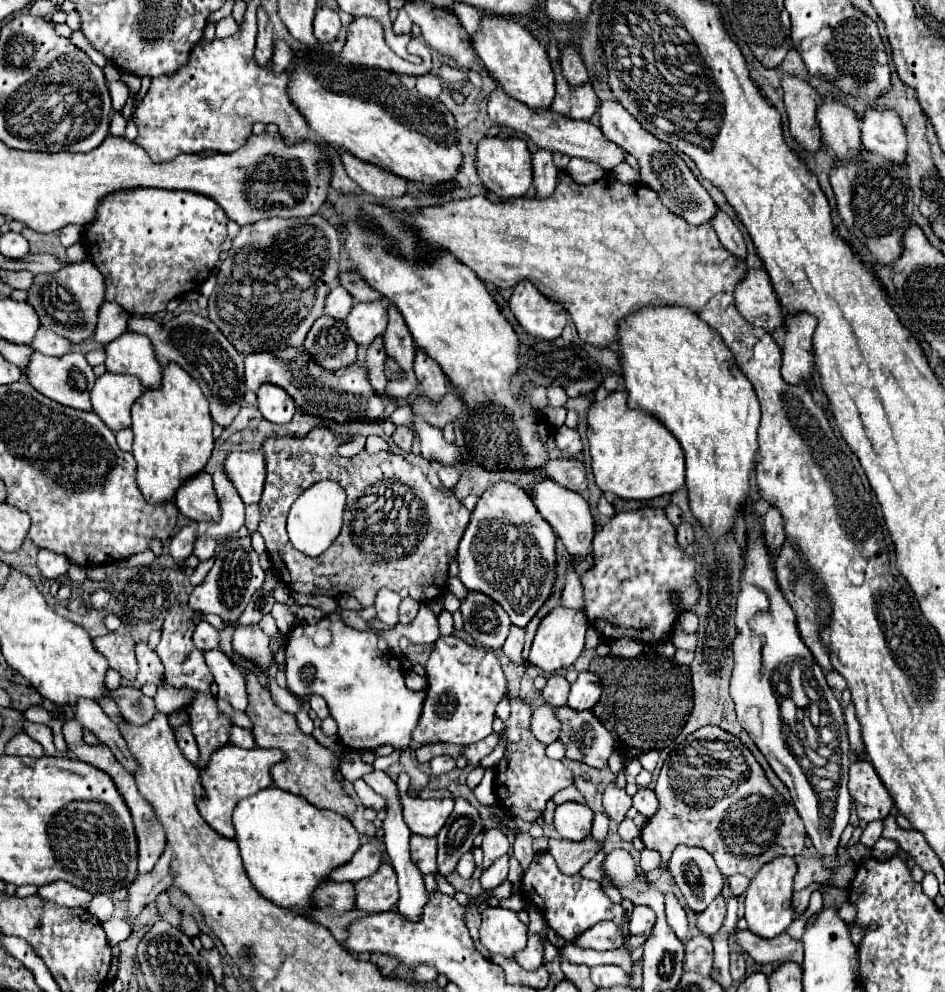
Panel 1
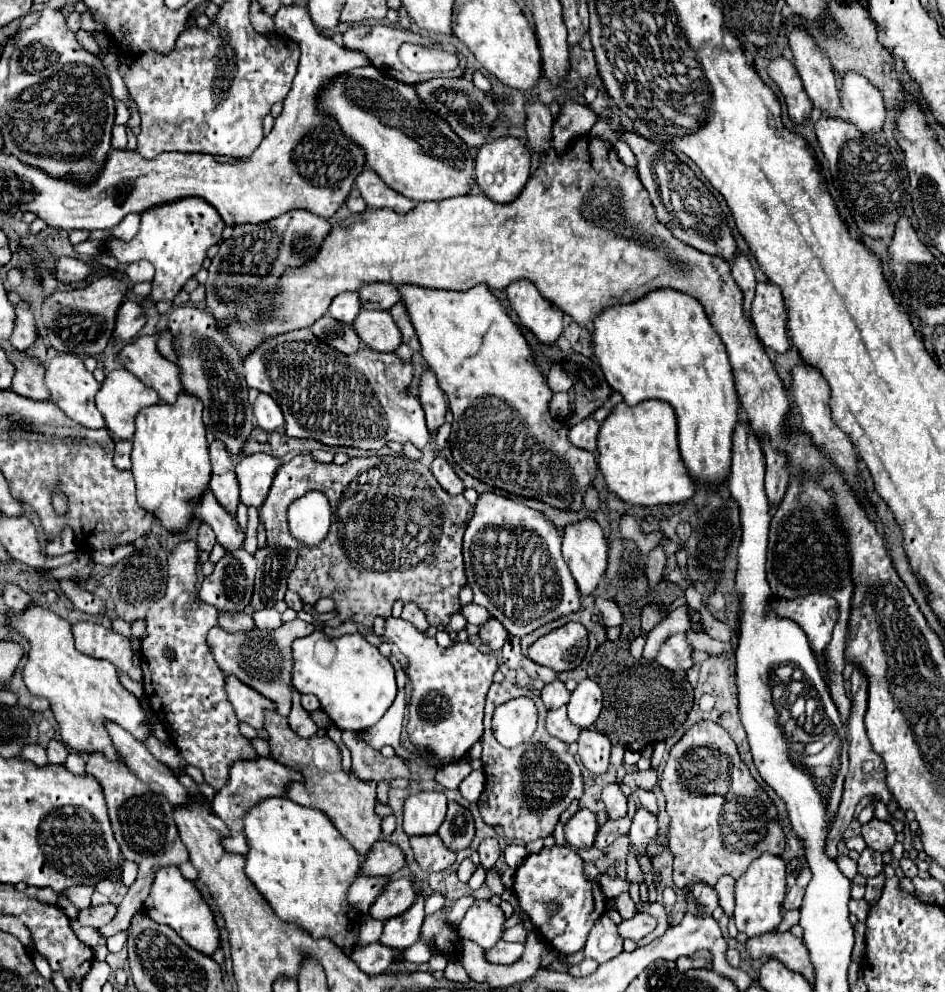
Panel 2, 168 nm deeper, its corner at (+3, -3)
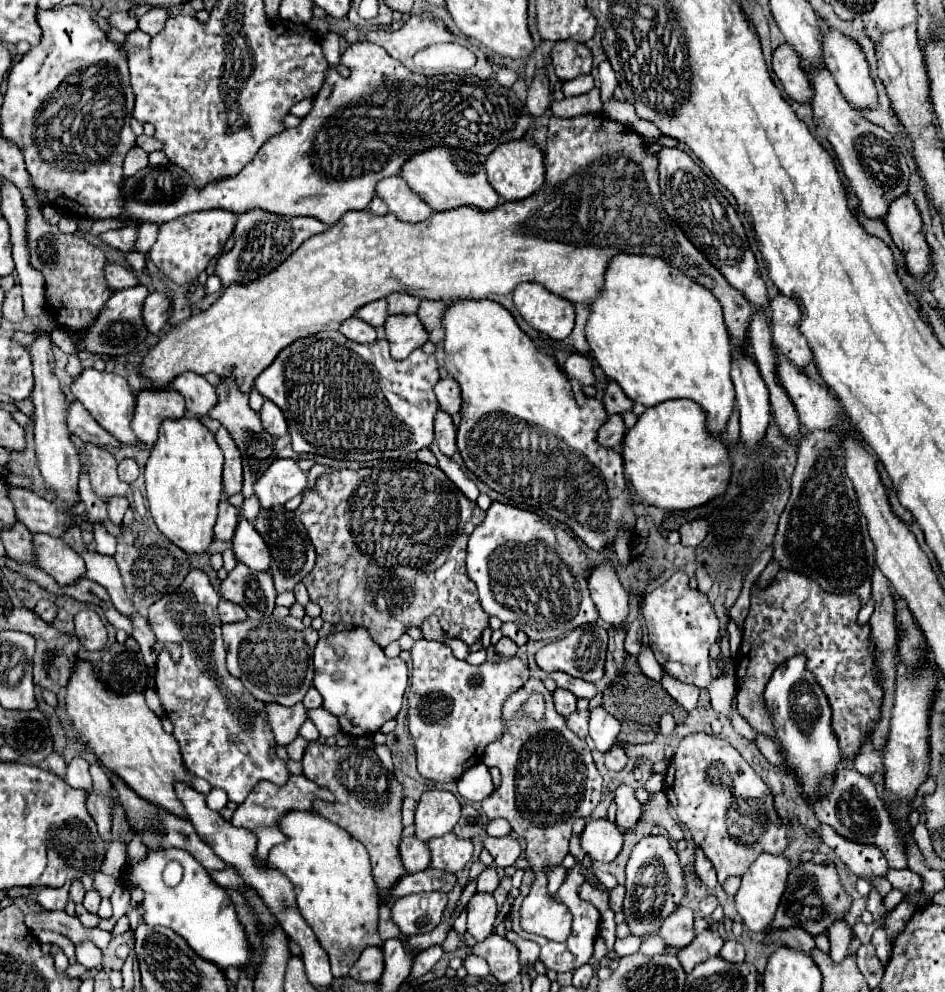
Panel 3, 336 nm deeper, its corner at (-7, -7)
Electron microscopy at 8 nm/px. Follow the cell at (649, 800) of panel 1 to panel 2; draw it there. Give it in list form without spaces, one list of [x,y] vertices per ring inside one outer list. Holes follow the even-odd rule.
[[[637,808],[637,814],[633,818],[633,824],[631,824],[631,830],[629,830],[629,838],[631,838],[631,844],[635,848],[635,852],[639,852],[641,848],[645,848],[649,844],[651,838],[657,836],[657,818],[655,814],[651,814],[647,808]]]

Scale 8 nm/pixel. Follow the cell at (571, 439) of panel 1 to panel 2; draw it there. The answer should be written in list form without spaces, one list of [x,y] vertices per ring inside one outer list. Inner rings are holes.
[[[585,418],[583,422],[579,422],[577,426],[569,430],[569,442],[577,448],[595,452],[597,450],[597,442],[595,442],[597,430],[599,430],[599,424],[593,418]]]

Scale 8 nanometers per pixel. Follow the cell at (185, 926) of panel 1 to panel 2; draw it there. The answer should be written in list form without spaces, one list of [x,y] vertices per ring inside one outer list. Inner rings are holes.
[[[177,866],[163,868],[155,876],[155,884],[151,888],[149,898],[145,900],[143,910],[151,920],[171,926],[189,946],[193,946],[201,954],[211,956],[219,948],[219,932],[217,932],[217,926],[215,926],[215,920],[213,920],[209,906],[203,902],[195,884],[181,876]]]

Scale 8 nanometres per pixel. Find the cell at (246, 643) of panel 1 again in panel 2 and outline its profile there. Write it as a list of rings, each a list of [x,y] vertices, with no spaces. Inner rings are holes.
[[[221,612],[219,614],[219,626],[225,630],[225,632],[251,632],[255,630],[255,622],[253,622],[253,616],[249,614],[225,614]]]

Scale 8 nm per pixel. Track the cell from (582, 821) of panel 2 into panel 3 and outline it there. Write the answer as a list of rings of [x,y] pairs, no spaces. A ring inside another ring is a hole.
[[[589,820],[581,834],[581,848],[595,862],[613,862],[623,848],[623,832],[609,820]]]

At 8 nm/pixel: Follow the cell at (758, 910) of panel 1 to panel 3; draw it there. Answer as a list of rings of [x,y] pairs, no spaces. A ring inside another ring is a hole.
[[[773,854],[757,856],[757,860],[745,870],[745,874],[741,876],[739,892],[735,894],[735,910],[749,930],[761,932],[773,920],[779,900],[783,896],[783,888],[787,884],[789,870],[791,868],[789,868],[789,862],[785,860],[785,856],[773,856]]]

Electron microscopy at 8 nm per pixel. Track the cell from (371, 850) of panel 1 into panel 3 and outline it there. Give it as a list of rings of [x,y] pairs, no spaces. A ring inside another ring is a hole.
[[[417,836],[403,838],[401,840],[401,860],[403,860],[405,872],[409,874],[425,870],[431,864],[431,852],[427,848],[427,842],[417,840]]]

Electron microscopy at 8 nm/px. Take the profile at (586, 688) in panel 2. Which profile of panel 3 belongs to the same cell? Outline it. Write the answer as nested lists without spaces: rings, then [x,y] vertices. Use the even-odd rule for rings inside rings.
[[[603,708],[591,710],[591,720],[589,720],[589,736],[595,742],[595,748],[599,752],[609,752],[611,746],[617,744],[617,734],[621,730],[621,722],[607,714]]]

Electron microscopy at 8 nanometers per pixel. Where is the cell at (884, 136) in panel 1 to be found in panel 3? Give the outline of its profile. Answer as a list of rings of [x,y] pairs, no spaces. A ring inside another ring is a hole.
[[[825,22],[821,24],[821,32],[823,32],[823,62],[825,62],[825,68],[835,76],[835,80],[837,80],[843,96],[847,98],[847,102],[853,104],[853,106],[859,106],[859,108],[877,104],[877,90],[875,90],[875,84],[869,76],[869,64],[865,60],[861,46],[855,40],[851,40],[849,36],[845,36],[843,32],[829,28]]]

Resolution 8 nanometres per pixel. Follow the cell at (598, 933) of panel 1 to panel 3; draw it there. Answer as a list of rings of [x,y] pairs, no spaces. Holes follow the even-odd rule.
[[[679,906],[679,908],[663,922],[663,928],[659,930],[659,936],[661,936],[669,946],[687,946],[687,944],[691,944],[693,938],[695,938],[693,922],[695,922],[693,910],[685,908],[685,906]]]

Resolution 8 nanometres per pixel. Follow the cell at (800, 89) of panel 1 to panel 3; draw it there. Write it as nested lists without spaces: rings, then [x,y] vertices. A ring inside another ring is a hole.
[[[781,44],[775,52],[773,52],[773,72],[779,78],[779,82],[783,84],[785,92],[797,100],[799,104],[809,102],[811,100],[811,84],[809,84],[809,76],[807,72],[801,68],[801,58],[799,54],[793,50],[791,44]]]

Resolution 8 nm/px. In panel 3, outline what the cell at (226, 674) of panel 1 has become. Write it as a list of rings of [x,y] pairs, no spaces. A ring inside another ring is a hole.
[[[267,704],[267,712],[275,740],[281,746],[291,744],[299,736],[299,730],[307,720],[307,708],[303,704],[295,704],[291,708],[279,704]]]

